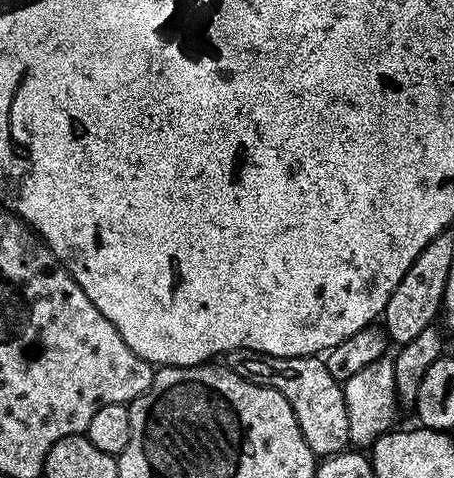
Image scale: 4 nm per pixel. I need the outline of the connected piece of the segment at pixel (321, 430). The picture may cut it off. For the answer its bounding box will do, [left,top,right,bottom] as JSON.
[224,349,351,458]

